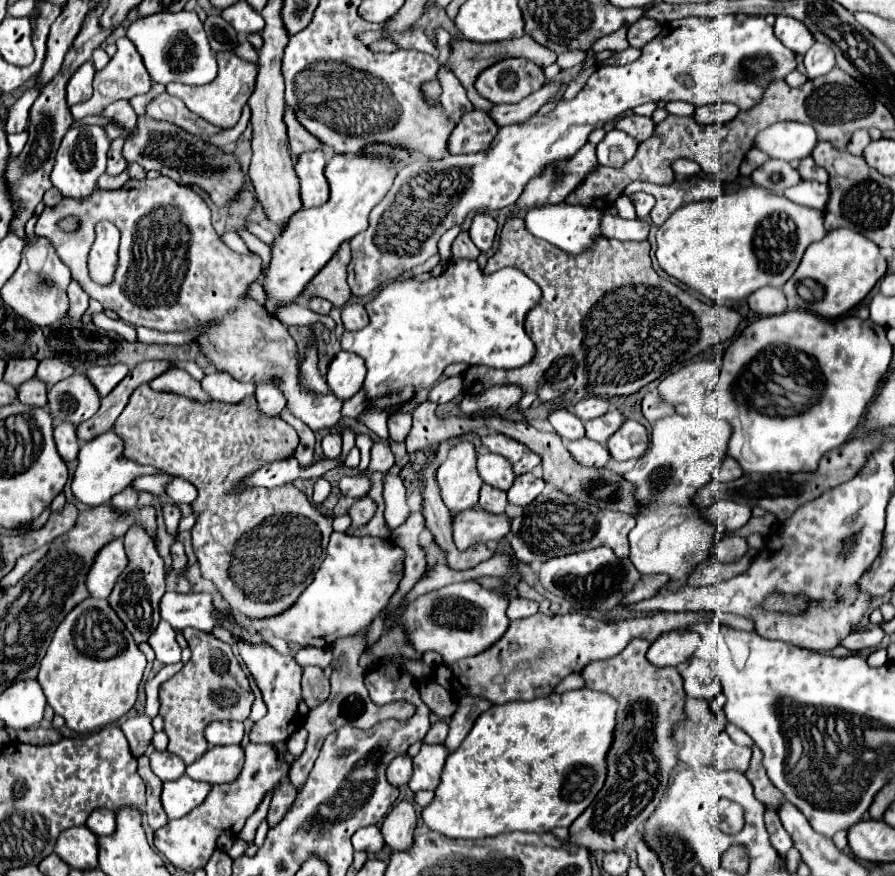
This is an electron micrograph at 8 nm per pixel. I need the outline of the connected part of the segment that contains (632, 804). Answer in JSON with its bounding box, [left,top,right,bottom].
[567,640,685,852]

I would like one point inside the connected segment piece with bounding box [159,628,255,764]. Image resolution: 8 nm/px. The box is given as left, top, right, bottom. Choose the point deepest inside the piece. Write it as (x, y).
(211, 686)

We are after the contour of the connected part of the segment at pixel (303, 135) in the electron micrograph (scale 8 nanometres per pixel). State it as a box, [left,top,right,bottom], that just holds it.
[285,108,323,156]

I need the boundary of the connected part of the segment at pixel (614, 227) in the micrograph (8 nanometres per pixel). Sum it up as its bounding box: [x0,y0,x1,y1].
[601,210,649,240]

